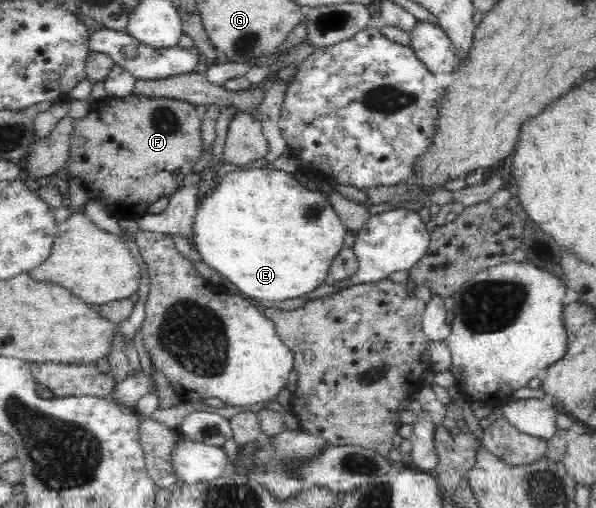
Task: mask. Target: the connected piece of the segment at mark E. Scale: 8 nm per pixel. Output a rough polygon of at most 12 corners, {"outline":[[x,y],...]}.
{"outline":[[235,170],[198,204],[200,260],[242,294],[321,287],[347,229],[293,173]]}

